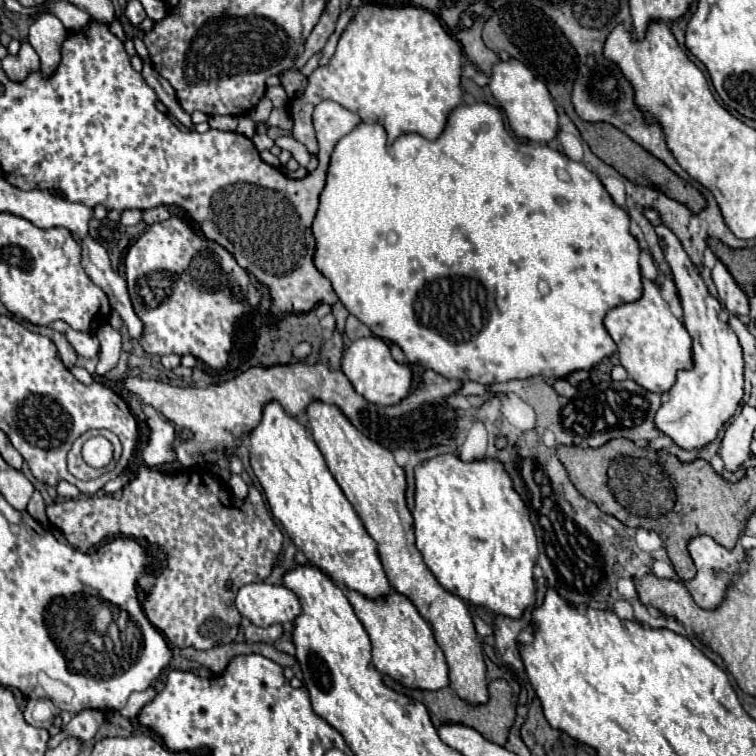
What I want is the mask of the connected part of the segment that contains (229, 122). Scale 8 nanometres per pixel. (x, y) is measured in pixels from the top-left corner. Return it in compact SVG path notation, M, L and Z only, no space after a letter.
M211 116L209 126L217 130L237 130L237 118L235 116Z

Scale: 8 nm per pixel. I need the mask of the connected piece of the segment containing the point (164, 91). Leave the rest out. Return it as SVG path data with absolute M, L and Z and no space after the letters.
M133 36L133 42L135 42L135 52L137 52L137 56L139 56L141 62L143 62L141 74L143 74L145 82L157 92L159 100L169 108L169 112L171 112L185 128L193 128L191 116L181 110L181 106L179 106L179 102L177 102L177 98L175 98L175 90L171 88L171 84L169 84L165 78L161 78L161 76L155 72L155 68L151 66L151 58L149 58L149 52L147 52L143 40L141 40L139 36Z

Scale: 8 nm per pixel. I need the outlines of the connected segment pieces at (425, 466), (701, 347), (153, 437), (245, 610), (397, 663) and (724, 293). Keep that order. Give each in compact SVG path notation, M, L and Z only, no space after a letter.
M441 454L415 468L415 544L425 564L439 584L465 602L487 606L491 612L519 618L525 608L535 604L533 566L537 560L537 538L527 514L527 506L515 494L503 462L483 458L465 462L455 454Z
M647 210L645 216L649 222L655 222L655 232L663 242L663 254L671 268L681 300L683 322L693 338L693 366L679 370L677 382L667 392L669 400L657 410L655 426L675 444L687 450L699 450L715 440L719 428L735 414L735 408L743 398L743 352L737 334L729 328L727 322L717 318L721 304L709 294L705 280L701 278L695 264L687 258L679 238L675 238L667 226L659 226L659 214L655 214L655 210Z
M143 406L143 414L147 418L145 422L149 428L147 448L141 454L143 462L151 468L165 464L165 462L175 462L175 448L173 448L175 430L173 430L173 424L169 420L163 420L153 406Z
M265 582L239 588L235 606L243 618L259 628L293 622L295 616L301 612L299 600L291 590Z
M347 590L347 600L351 602L357 618L363 622L371 638L373 664L379 672L389 674L391 678L409 688L439 690L449 684L445 656L437 646L429 624L419 616L417 608L407 596L399 592L389 592L381 598L371 600L357 590Z
M719 260L713 266L711 276L715 286L717 286L719 300L727 306L727 310L731 314L735 314L735 316L749 314L749 298L747 298L747 294L737 286L737 282L733 280L729 270Z

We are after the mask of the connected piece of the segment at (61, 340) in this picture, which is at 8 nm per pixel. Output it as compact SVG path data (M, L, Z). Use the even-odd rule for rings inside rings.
M41 326L41 328L39 328L39 332L41 332L43 336L49 336L49 338L57 344L59 358L63 360L63 364L65 364L67 368L73 368L73 366L75 366L75 360L77 360L77 354L75 354L73 346L67 342L67 338L65 338L63 334L59 334L59 332L51 330L51 328L45 328L45 326Z

